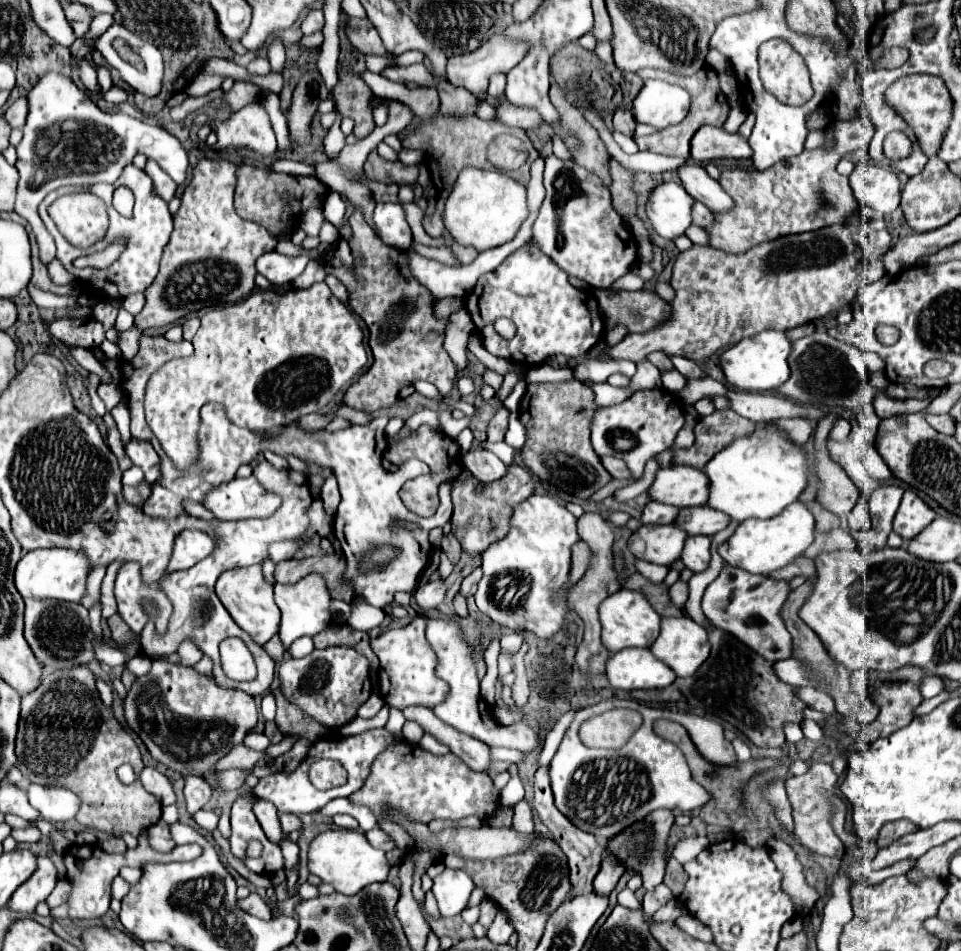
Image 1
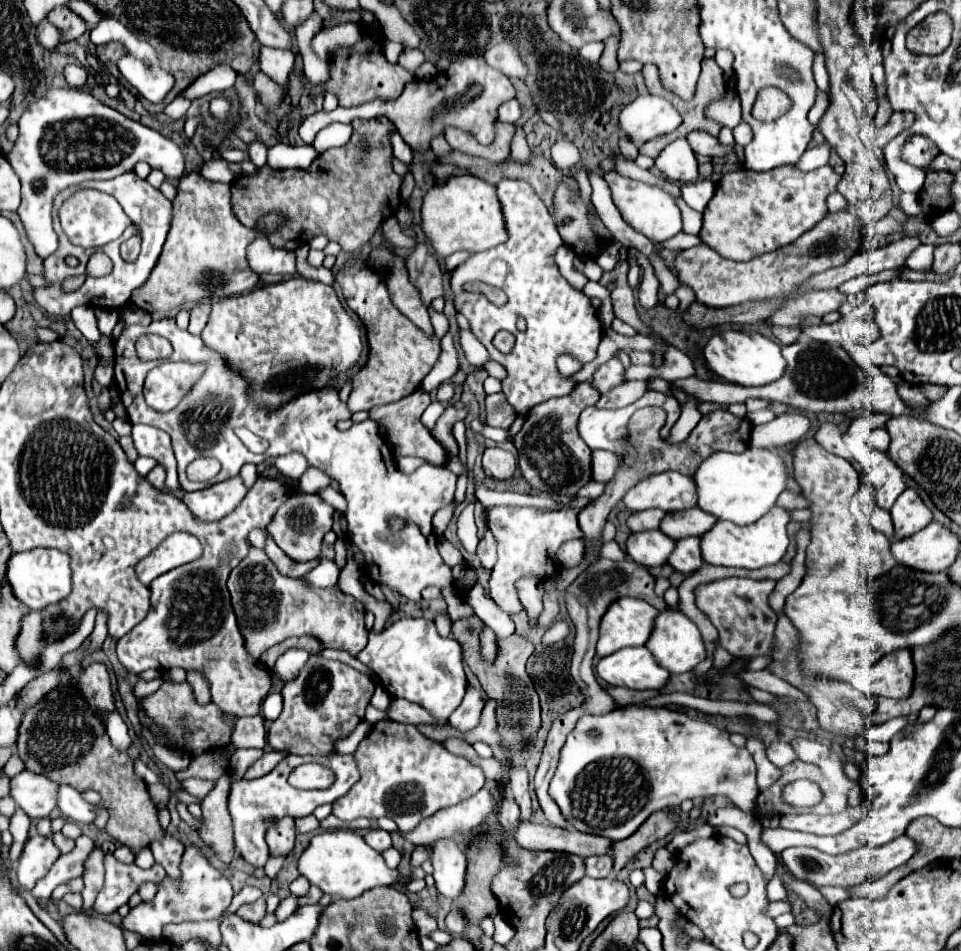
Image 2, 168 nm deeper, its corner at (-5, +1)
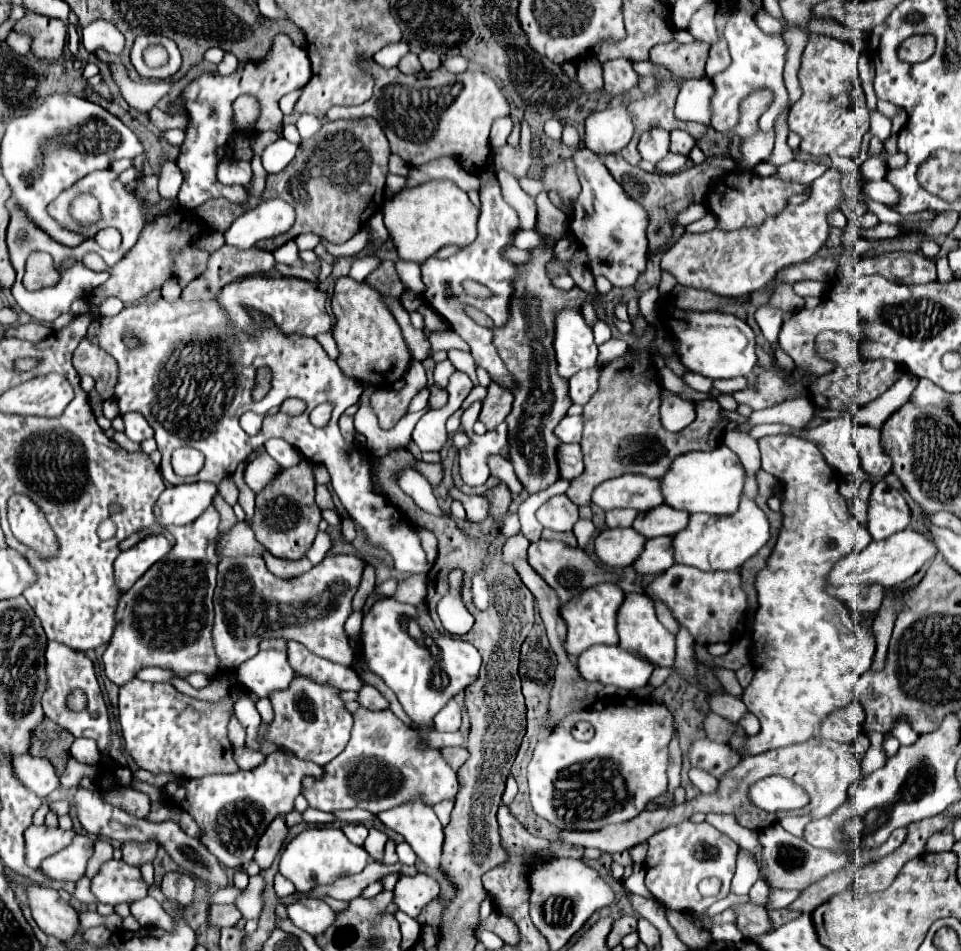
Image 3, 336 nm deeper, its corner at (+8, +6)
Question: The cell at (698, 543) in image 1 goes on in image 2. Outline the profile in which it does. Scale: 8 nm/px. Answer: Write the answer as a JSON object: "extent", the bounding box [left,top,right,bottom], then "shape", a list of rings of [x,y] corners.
{"extent":[669,537,703,573],"shape":[[[699,537],[679,539],[675,551],[669,557],[669,565],[681,573],[695,573],[699,567],[703,567],[699,543],[701,543]]]}

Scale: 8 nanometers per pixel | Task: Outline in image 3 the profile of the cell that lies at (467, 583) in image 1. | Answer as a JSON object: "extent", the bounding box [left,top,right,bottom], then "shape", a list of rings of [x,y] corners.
{"extent":[449,487,490,524],"shape":[[[456,487],[451,488],[449,494],[452,498],[456,498],[456,500],[462,502],[462,506],[466,508],[466,516],[468,516],[468,520],[472,524],[482,522],[488,516],[488,508],[490,506],[488,506],[488,500],[484,496],[466,496],[466,494],[462,494]]]}

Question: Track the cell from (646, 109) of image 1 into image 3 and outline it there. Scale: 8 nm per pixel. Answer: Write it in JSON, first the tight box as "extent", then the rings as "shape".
{"extent":[584,108,632,156],"shape":[[[606,108],[586,118],[584,146],[598,156],[618,154],[632,138],[632,116],[626,108]]]}

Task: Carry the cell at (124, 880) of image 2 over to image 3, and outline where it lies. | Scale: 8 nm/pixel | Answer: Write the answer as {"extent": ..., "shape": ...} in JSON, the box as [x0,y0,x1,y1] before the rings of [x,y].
{"extent":[92,860,148,904],"shape":[[[110,860],[102,864],[98,876],[92,880],[92,892],[98,902],[104,904],[132,904],[148,894],[138,868],[128,866],[122,860]]]}

